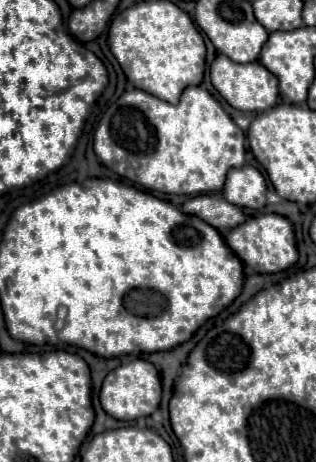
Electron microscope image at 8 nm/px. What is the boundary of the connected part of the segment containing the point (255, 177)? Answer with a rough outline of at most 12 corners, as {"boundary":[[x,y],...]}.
{"boundary":[[253,166],[229,172],[223,196],[239,208],[265,206],[265,178]]}

